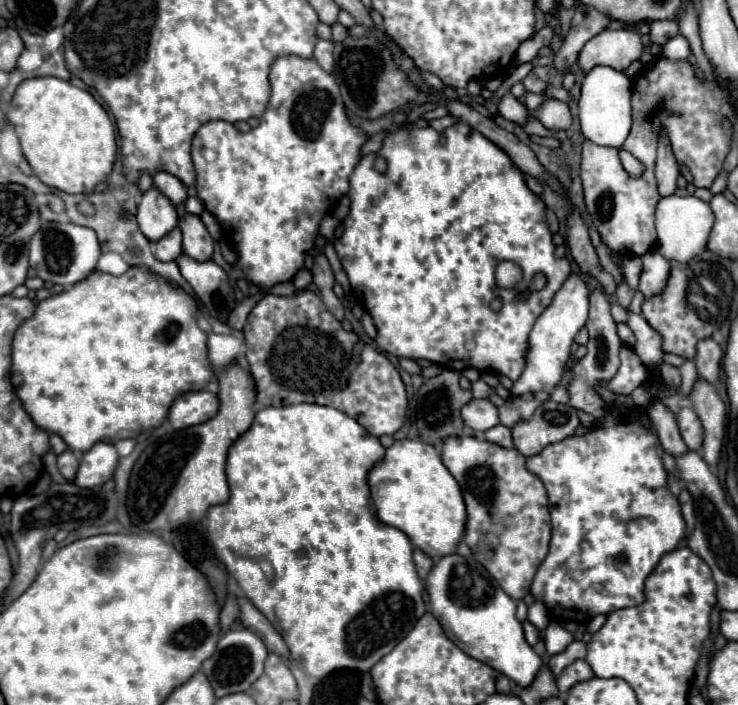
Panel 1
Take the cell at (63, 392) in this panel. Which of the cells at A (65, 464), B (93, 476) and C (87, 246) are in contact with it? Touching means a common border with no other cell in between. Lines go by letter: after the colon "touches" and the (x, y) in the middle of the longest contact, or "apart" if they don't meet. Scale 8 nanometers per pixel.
A: touches (72, 451)
B: touches (95, 443)
C: touches (80, 280)

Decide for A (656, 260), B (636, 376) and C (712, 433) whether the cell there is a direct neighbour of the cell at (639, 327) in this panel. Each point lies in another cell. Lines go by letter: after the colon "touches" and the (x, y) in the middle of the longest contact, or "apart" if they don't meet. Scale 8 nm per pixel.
A: apart
B: touches (638, 357)
C: apart

